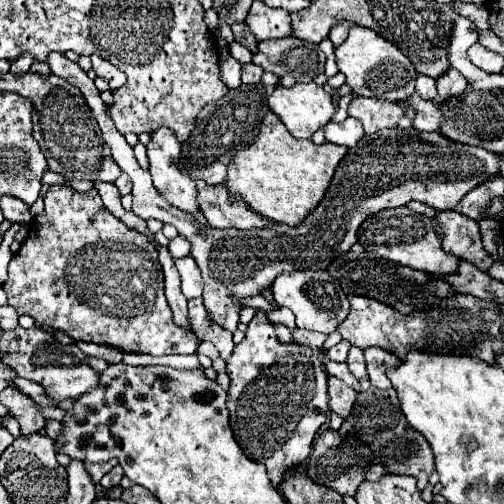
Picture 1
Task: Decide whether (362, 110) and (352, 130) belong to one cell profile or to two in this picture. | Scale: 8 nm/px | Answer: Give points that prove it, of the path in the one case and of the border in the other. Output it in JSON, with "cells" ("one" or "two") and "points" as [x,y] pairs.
{"cells":"two","points":[[349,117],[353,117],[361,121],[361,124],[363,125],[365,131],[365,135]]}

